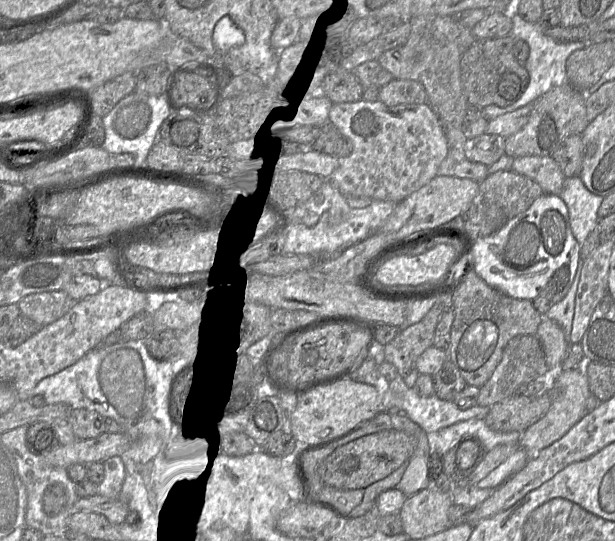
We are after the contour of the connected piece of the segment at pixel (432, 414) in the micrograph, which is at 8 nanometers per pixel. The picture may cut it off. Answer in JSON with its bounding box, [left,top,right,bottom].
[377,351,489,435]

